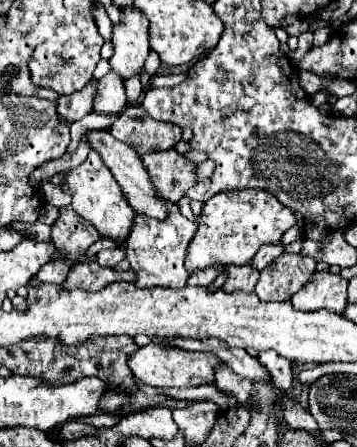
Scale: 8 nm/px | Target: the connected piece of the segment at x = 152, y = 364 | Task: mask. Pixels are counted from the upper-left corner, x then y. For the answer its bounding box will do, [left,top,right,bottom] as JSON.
[129,344,223,388]

